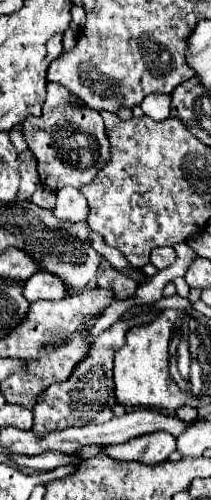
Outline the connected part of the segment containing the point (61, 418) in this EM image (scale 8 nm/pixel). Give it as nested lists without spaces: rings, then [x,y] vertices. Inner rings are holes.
[[[139,313],[137,317],[133,317],[129,321],[113,323],[107,331],[103,331],[95,339],[87,357],[81,363],[77,363],[77,367],[73,369],[73,373],[67,381],[53,383],[45,391],[41,391],[41,397],[37,399],[37,403],[33,407],[35,423],[39,423],[39,435],[45,437],[45,433],[49,433],[53,429],[55,431],[67,429],[67,427],[71,427],[71,419],[91,419],[89,415],[103,413],[103,423],[105,423],[113,417],[113,407],[117,405],[117,399],[113,399],[113,353],[125,343],[127,329],[141,325],[145,321],[151,321],[153,315],[155,313]],[[45,393],[47,393],[47,399],[45,399]]]

